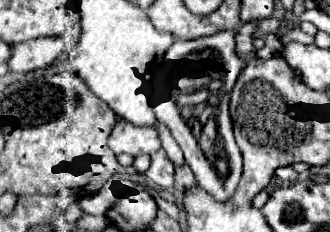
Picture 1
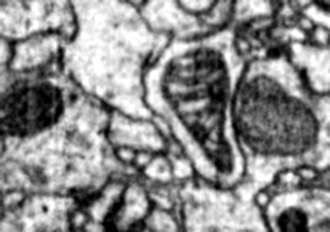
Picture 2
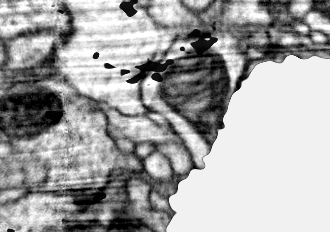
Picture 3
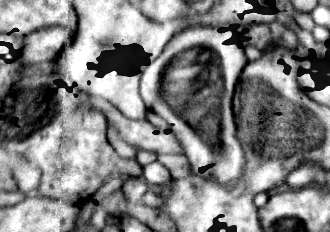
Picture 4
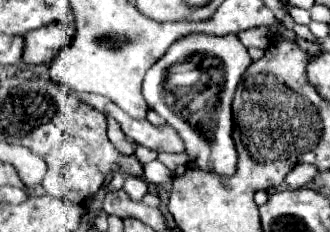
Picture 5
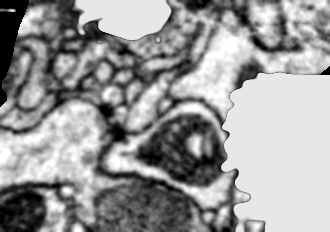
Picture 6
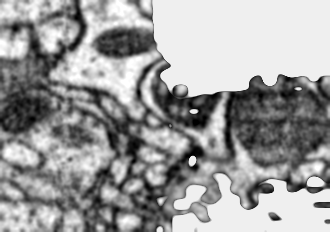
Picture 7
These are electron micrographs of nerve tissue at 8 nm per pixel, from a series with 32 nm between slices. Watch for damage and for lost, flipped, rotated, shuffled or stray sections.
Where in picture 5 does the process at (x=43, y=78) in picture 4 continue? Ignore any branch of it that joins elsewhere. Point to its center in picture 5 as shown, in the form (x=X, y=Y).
(x=71, y=137)

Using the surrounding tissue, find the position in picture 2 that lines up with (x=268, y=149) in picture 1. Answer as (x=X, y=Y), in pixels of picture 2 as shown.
(x=271, y=152)

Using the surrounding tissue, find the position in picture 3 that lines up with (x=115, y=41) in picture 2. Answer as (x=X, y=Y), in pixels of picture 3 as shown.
(x=120, y=43)

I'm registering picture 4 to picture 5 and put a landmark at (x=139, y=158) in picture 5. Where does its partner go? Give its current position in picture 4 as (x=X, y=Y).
(x=139, y=159)

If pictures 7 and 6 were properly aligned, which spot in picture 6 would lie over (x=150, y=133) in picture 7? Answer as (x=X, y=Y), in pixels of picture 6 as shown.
(x=155, y=96)

